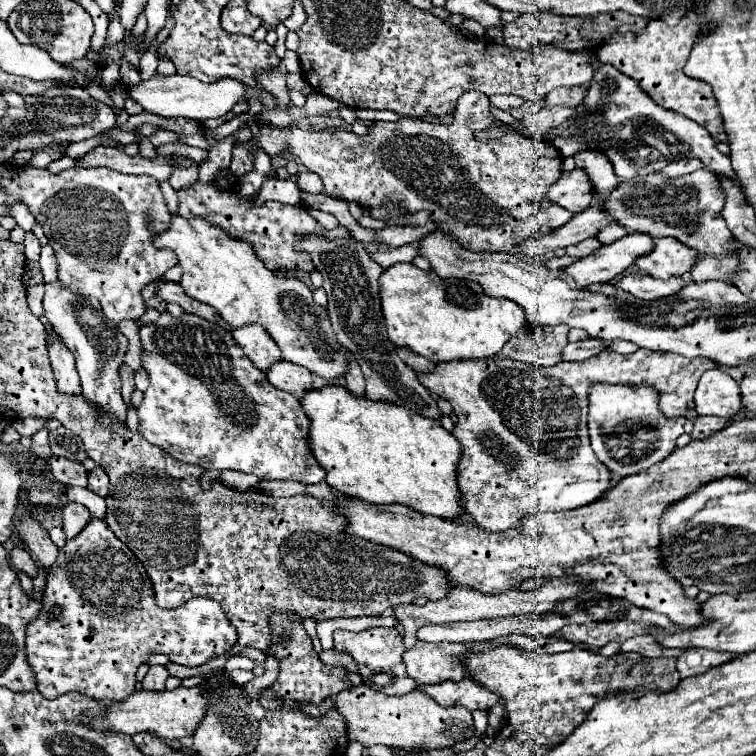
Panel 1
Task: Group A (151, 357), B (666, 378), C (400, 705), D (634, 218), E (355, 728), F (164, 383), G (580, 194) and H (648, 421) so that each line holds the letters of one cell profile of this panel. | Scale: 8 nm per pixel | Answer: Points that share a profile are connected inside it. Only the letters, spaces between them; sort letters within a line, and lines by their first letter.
A F
B
C E
D
G
H

